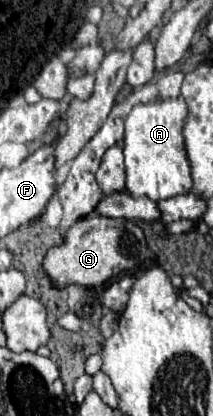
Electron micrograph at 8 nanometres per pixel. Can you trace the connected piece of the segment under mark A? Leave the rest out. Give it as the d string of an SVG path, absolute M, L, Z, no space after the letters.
M182 98L160 100L154 104L138 104L126 118L126 134L124 134L124 158L126 158L126 190L134 196L148 196L152 200L166 200L176 194L186 194L192 188L192 172L190 162L186 160L184 136L182 128L186 124L186 102Z

